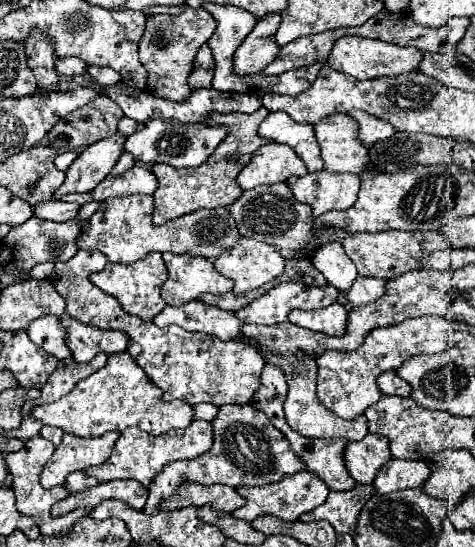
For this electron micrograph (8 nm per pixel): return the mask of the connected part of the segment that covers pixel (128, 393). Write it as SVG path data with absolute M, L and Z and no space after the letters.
M124 351L110 355L102 369L82 379L62 399L34 407L32 417L78 437L100 437L106 431L124 431L128 427L140 427L150 435L160 435L170 429L188 427L192 423L192 407L184 405L184 401L166 403L162 391L144 377L144 369Z

